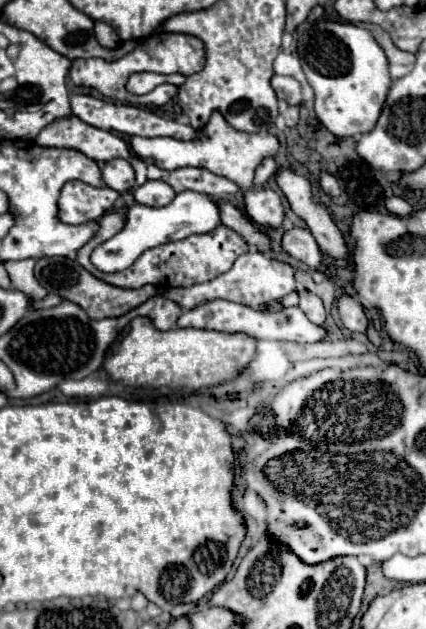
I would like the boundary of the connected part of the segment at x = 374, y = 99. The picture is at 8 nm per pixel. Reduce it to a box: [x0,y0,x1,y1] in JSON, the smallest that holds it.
[297,20,391,138]

